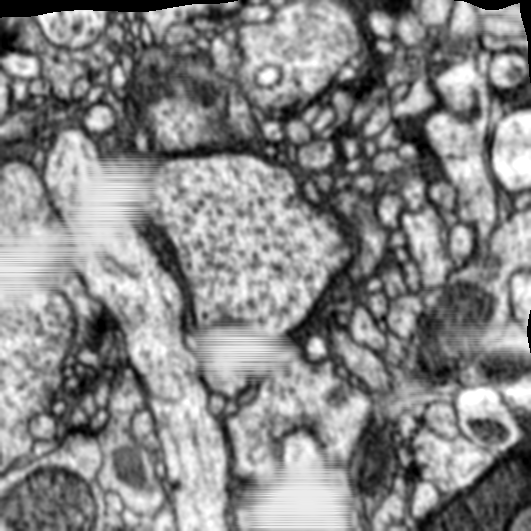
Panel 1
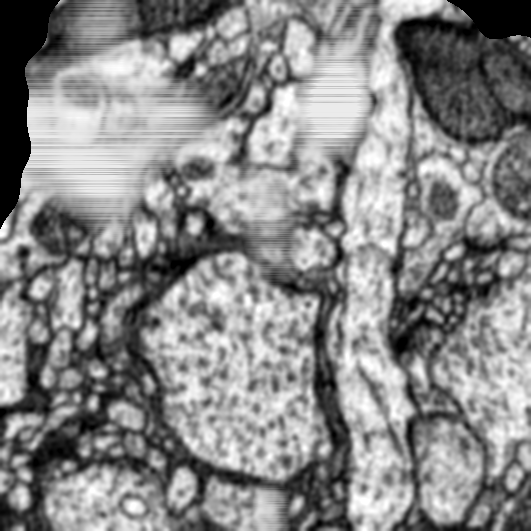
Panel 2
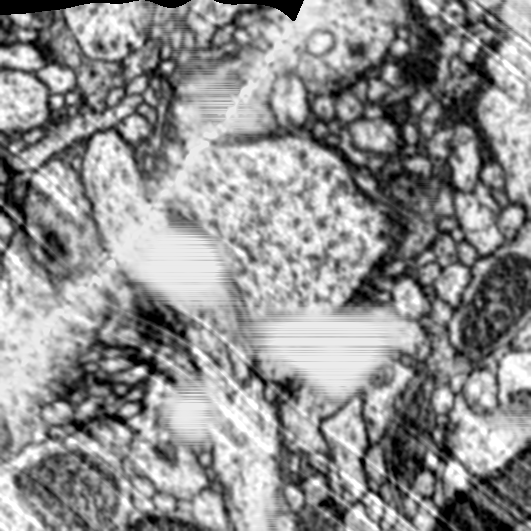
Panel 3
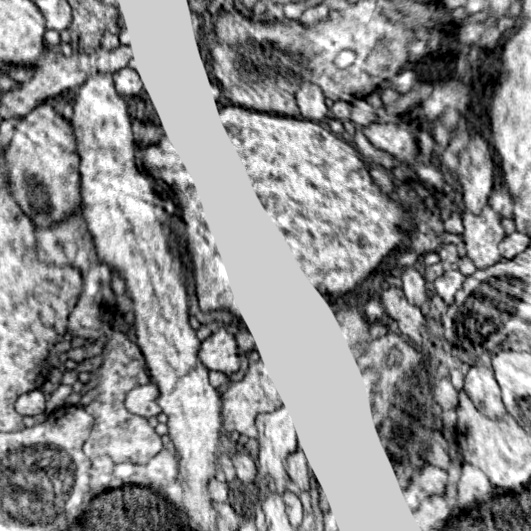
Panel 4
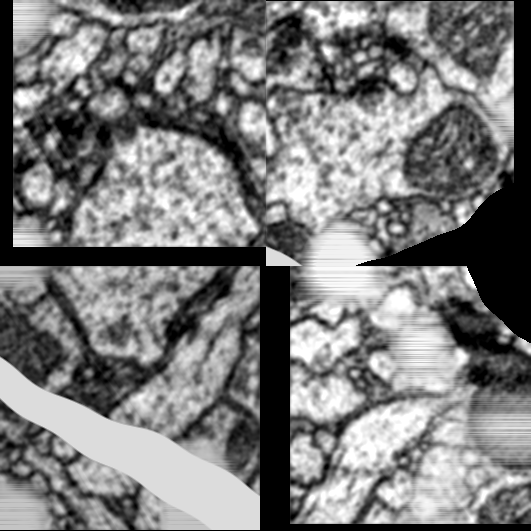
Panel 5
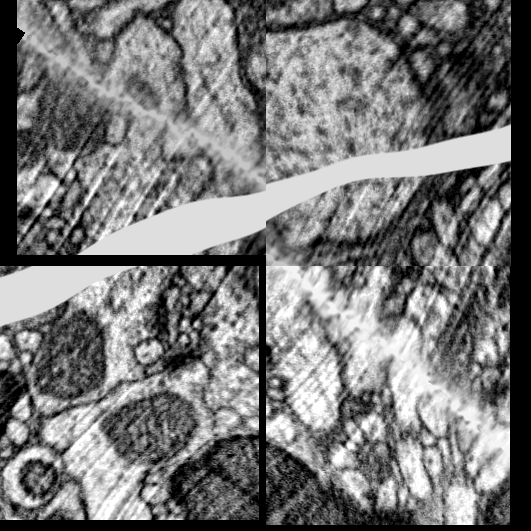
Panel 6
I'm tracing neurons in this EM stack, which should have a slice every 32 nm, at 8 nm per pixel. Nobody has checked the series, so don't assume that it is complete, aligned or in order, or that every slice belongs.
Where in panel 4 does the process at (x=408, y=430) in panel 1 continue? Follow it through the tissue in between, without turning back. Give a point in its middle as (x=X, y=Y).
(x=445, y=394)

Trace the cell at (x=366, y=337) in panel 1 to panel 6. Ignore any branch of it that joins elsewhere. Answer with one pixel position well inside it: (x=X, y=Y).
(x=443, y=219)

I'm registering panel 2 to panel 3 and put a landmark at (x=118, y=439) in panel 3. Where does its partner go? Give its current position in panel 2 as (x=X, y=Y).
(x=477, y=222)

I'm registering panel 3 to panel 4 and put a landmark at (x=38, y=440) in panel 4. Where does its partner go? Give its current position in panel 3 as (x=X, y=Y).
(x=73, y=450)

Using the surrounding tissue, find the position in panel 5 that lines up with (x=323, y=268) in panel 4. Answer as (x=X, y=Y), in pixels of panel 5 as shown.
(x=219, y=182)

